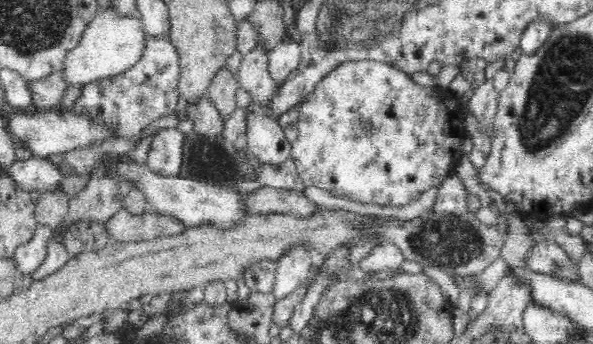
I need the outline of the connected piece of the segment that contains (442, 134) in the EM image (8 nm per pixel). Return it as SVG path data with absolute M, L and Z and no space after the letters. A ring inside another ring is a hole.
M374 60L342 62L321 80L314 87L314 91L302 99L302 102L298 105L299 113L295 124L298 134L297 139L291 143L291 159L296 165L298 175L302 177L300 180L302 181L302 187L315 185L316 187L327 189L334 197L343 197L350 199L350 201L368 203L368 205L376 203L376 205L382 205L382 207L393 205L398 207L398 205L412 203L427 189L438 188L448 176L454 173L454 169L463 154L462 145L464 145L464 140L466 139L466 132L463 128L467 117L464 113L463 103L449 88L441 89L436 85L417 85L410 80L410 76L406 72L400 71L390 64Z

